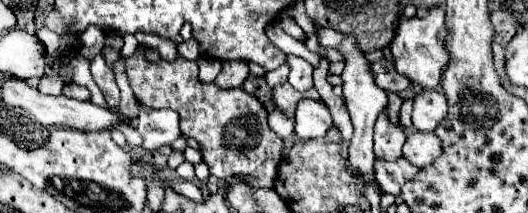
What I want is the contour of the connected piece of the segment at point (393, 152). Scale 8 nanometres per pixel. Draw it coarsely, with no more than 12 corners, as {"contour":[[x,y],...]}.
{"contour":[[376,118],[374,154],[384,160],[402,156],[406,136],[388,120]]}

